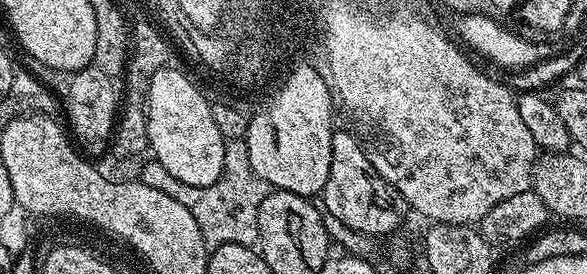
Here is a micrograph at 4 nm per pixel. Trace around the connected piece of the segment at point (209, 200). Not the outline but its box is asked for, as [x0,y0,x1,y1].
[139,139,273,252]

